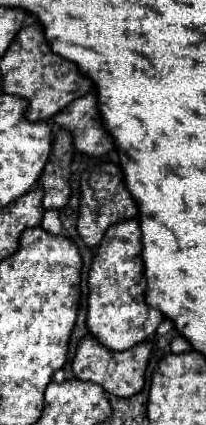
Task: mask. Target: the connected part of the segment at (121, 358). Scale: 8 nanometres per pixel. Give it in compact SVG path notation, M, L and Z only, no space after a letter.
M87 335L79 341L71 369L77 379L97 383L111 395L133 397L135 393L143 389L145 367L149 363L149 355L151 355L151 343L139 343L133 349L127 349L125 353L109 353L109 349L101 349L101 345L97 345L97 341L93 341L93 337Z

